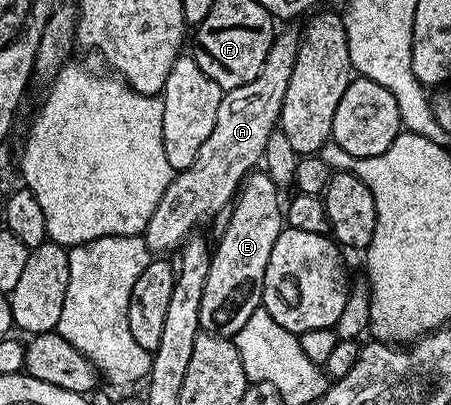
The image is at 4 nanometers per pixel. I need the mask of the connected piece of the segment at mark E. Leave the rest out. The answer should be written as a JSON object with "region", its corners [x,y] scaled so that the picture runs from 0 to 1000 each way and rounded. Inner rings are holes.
{"region":[[[563,420],[543,437],[514,496],[503,568],[494,568],[470,615],[459,706],[450,706],[450,746],[441,756],[448,820],[523,832],[525,820],[548,805],[548,785],[581,758],[592,644],[627,560],[627,494],[614,479],[619,464],[588,420]]]}

